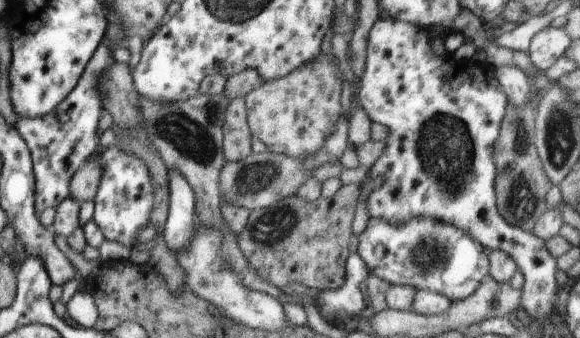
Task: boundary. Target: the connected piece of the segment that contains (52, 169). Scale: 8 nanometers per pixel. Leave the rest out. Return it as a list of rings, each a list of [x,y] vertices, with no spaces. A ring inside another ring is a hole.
[[[109,17],[107,18],[107,20],[108,25],[106,26],[106,31],[104,32],[102,41],[99,43],[98,48],[95,49],[95,52],[91,55],[91,58],[86,64],[83,74],[80,76],[79,82],[76,84],[76,87],[65,97],[65,100],[62,100],[57,106],[55,106],[55,108],[51,112],[49,112],[49,114],[46,114],[45,116],[39,117],[38,119],[19,118],[17,121],[16,131],[23,137],[23,140],[27,143],[27,146],[29,147],[32,156],[32,167],[34,170],[34,209],[36,210],[37,215],[40,215],[44,210],[47,210],[47,208],[49,207],[56,207],[62,200],[65,200],[65,198],[70,196],[70,182],[72,176],[83,166],[84,162],[88,160],[89,156],[93,154],[93,151],[95,150],[95,148],[97,148],[97,145],[99,144],[100,134],[97,131],[97,128],[99,128],[99,117],[105,111],[102,106],[102,94],[100,93],[99,79],[103,78],[106,72],[109,71],[110,68],[116,63],[115,58],[113,57],[113,50],[115,50],[115,48],[120,48],[118,47],[117,42],[119,42],[119,39],[122,39],[124,37],[124,26],[122,25],[122,22],[115,17]]]

